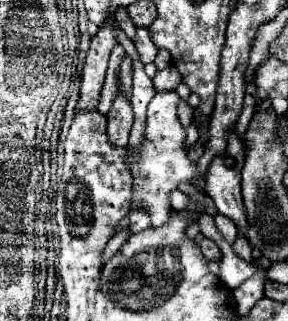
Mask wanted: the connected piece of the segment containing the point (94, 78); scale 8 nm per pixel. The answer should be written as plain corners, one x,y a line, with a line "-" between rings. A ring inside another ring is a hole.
108,18
104,26
100,28
100,32
90,42
90,48
84,60
84,68
80,74
80,98
78,98
76,110
90,112
98,108
100,92
102,92
102,84
104,84
106,68
108,68
108,56
112,48
116,46
114,24
116,20

